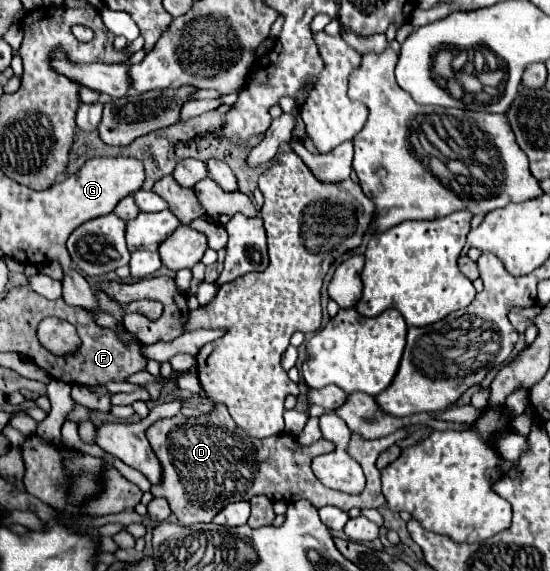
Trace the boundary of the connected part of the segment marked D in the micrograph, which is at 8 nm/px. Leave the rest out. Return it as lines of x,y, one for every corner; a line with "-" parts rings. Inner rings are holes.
216,404
212,412
198,418
186,418
182,414
174,418
160,418
146,430
146,438
164,470
160,484
152,486
150,492
156,498
166,498
178,522
184,526
212,522
212,518
224,506
238,500
250,500
258,494
264,494
270,500
306,498
316,508
336,506
346,512
354,506
380,508
386,500
380,490
380,470
376,470
376,458
382,450
390,448
406,436
406,430
396,430
394,434
376,440
364,440
358,434
352,434
346,450
348,454
354,454
354,460
362,466
366,488
356,496
342,494
338,490
326,488
310,470
312,458
328,452
328,440
322,438
310,446
300,446
296,436
286,432
270,438
248,438
248,434
244,434
244,430
240,430
230,418
226,406

